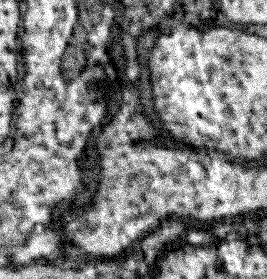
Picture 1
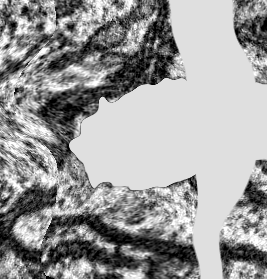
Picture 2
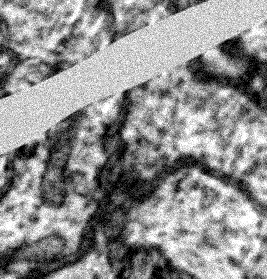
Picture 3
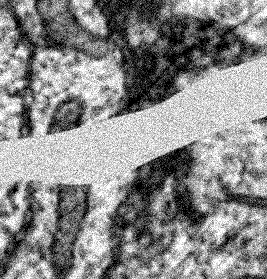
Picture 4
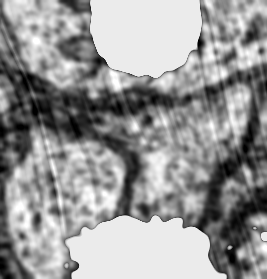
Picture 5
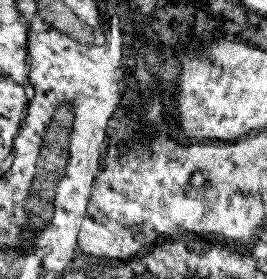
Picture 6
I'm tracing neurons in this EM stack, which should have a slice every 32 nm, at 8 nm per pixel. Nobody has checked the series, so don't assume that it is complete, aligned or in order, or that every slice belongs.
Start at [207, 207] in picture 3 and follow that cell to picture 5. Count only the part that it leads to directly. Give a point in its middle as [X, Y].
[61, 200]

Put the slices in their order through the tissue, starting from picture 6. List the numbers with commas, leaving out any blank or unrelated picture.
6, 4, 5, 3, 2, 1

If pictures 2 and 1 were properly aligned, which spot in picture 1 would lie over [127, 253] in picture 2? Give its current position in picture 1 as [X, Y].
[216, 237]

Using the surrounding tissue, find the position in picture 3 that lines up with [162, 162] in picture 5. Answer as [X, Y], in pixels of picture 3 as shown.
[187, 136]

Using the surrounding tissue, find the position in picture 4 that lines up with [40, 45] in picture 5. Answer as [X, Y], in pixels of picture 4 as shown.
[91, 78]

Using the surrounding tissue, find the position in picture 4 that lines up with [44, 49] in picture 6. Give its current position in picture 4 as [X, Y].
[51, 64]

